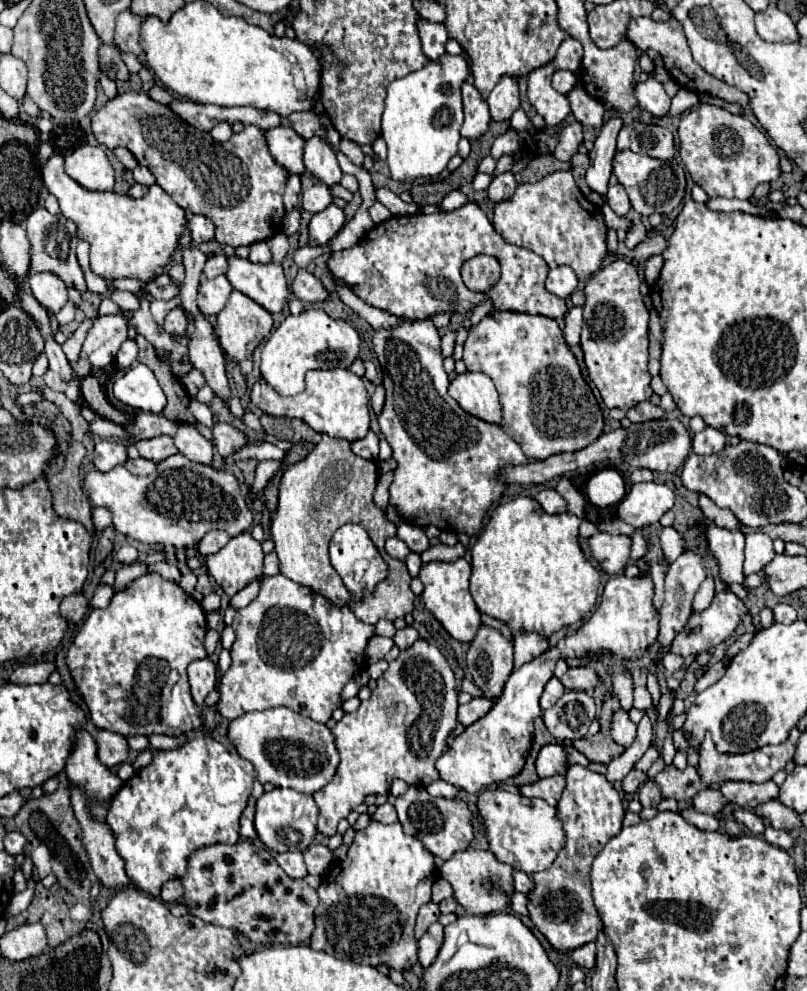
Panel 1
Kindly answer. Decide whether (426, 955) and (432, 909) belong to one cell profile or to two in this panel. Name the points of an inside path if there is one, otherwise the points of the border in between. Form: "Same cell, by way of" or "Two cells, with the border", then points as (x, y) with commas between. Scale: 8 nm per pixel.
Two cells, with the border (417, 940), (420, 940), (424, 936), (424, 933), (428, 931), (432, 923), (438, 922)

